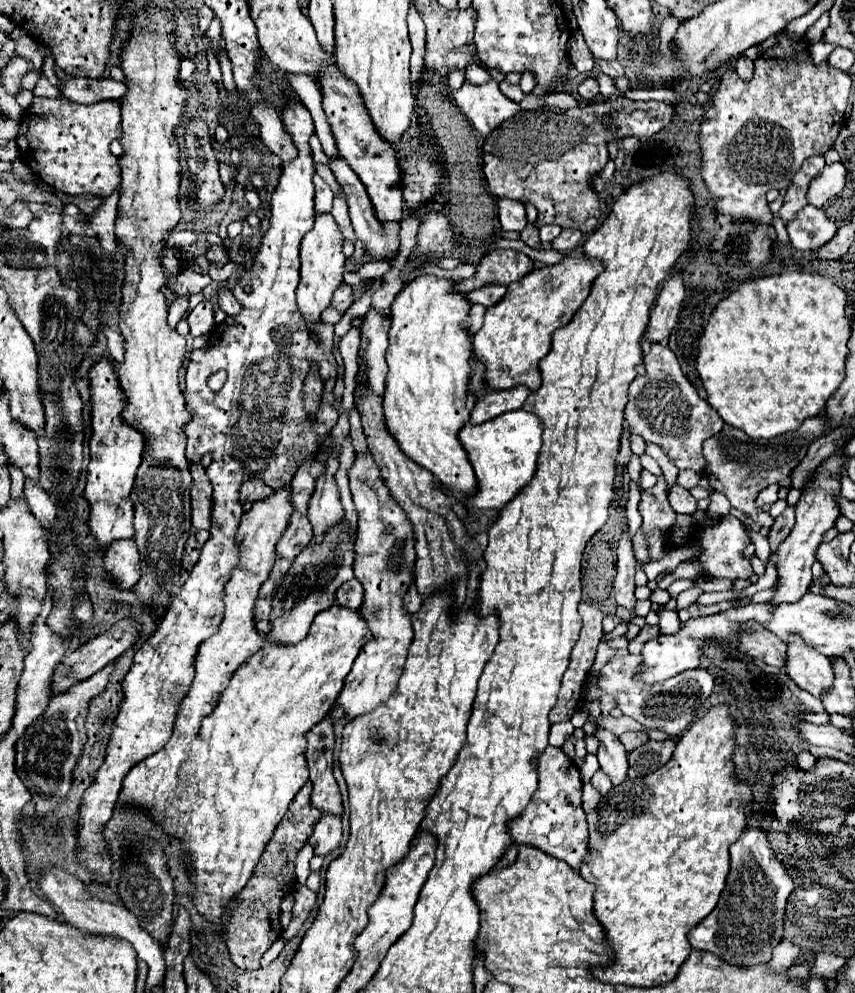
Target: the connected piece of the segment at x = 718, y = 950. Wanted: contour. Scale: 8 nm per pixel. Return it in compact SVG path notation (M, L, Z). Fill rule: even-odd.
M748 821L744 833L730 845L730 873L726 887L708 919L702 919L690 933L694 949L708 951L724 963L736 967L754 967L768 963L772 949L784 937L784 909L794 889L786 869L774 857L770 843L756 821Z

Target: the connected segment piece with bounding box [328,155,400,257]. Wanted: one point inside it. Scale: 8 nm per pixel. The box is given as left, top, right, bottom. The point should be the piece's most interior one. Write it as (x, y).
(379, 239)

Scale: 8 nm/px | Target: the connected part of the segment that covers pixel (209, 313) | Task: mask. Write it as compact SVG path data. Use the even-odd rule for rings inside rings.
M200 301L188 315L188 325L190 325L190 335L192 337L200 337L206 331L210 331L216 321L214 321L214 311L212 311L212 303L210 301Z

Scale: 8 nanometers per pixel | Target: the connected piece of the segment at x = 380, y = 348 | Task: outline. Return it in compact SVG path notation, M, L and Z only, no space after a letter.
M374 309L366 313L362 327L360 357L368 365L368 387L372 387L372 391L380 391L380 395L384 395L384 379L388 371L384 359L384 353L388 349L388 329L390 329L388 317L382 317Z

